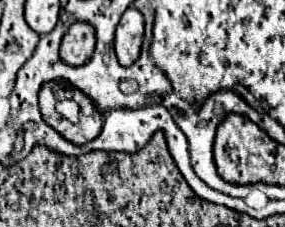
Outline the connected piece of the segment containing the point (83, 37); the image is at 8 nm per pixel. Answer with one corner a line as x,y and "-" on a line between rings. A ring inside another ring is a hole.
75,22
63,36
61,60
69,66
83,66
95,52
95,30
87,22

